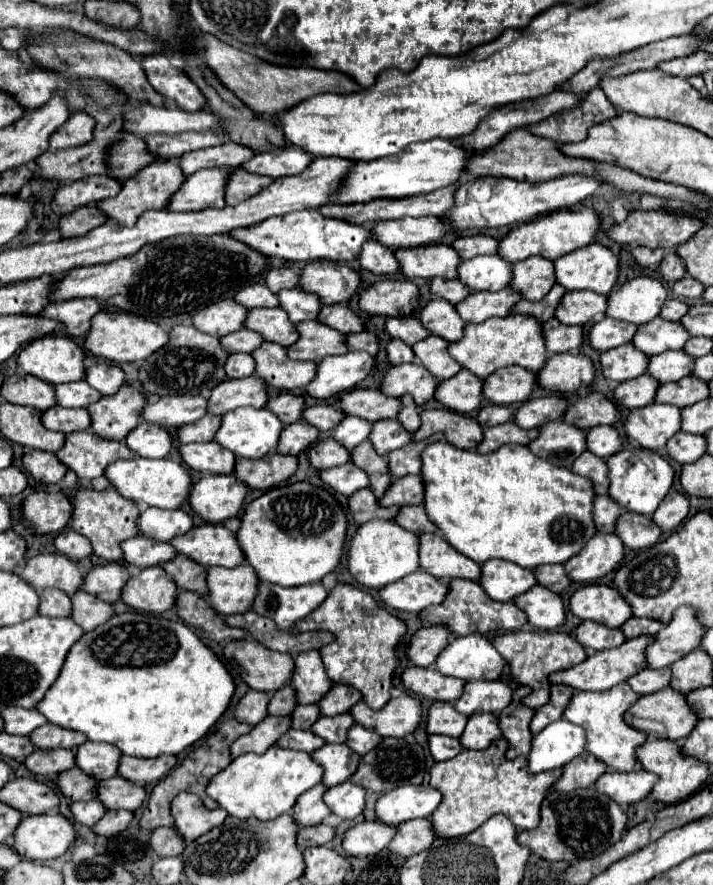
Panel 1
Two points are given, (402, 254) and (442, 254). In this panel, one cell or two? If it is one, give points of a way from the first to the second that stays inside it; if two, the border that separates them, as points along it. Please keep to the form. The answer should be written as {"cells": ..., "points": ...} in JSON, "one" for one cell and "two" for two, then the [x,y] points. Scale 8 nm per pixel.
{"cells":"one","points":[[418,270],[442,257]]}

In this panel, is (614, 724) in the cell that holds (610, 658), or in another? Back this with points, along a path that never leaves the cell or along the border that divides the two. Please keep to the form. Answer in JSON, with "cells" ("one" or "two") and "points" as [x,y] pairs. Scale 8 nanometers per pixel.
{"cells":"two","points":[[576,690],[585,692],[603,692],[612,689],[614,686],[626,684]]}

